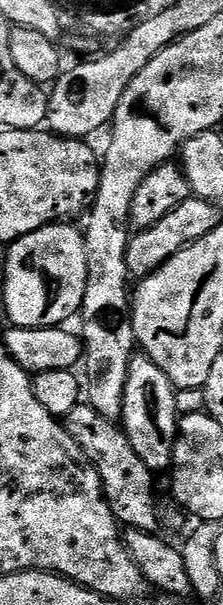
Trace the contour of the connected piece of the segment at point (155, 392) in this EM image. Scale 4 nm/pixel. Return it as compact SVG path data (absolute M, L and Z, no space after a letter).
M132 356L123 394L121 427L129 438L129 446L137 450L137 458L141 458L141 462L145 462L145 466L149 466L153 474L166 473L171 466L181 415L181 409L175 405L175 396L177 390L169 382L169 378L165 378L165 370L157 367L148 356Z

